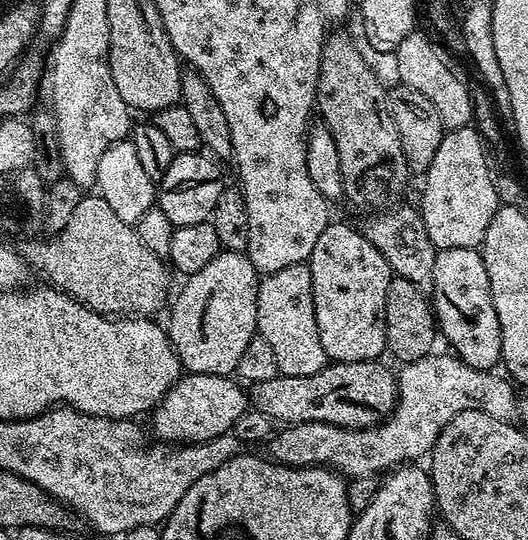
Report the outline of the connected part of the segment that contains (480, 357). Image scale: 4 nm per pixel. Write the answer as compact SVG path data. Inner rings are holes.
M449 248L438 251L433 264L433 309L437 330L447 337L455 357L478 370L494 371L503 357L501 348L501 324L497 320L497 308L493 308L493 296L489 288L489 272L485 272L485 260L478 249Z

